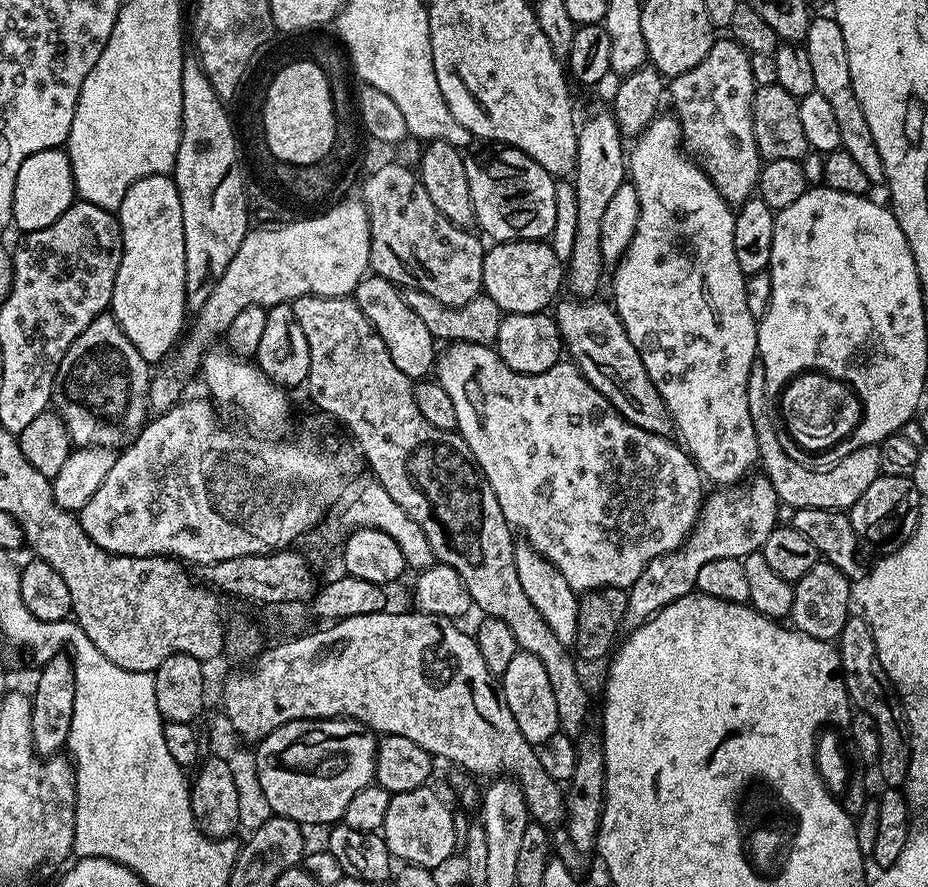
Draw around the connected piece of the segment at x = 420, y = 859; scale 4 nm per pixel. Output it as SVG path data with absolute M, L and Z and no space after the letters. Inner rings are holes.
M432 786L393 794L390 806L386 809L382 835L397 861L404 860L400 862L405 865L416 864L419 868L431 870L457 851L453 809L448 809L447 802Z

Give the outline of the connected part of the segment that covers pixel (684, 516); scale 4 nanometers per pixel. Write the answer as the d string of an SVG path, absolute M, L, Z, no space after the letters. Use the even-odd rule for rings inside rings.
M452 342L445 348L448 349L444 353L441 351L435 361L434 376L440 381L442 390L450 394L450 402L454 402L454 414L458 414L456 432L477 460L486 482L490 484L490 490L494 490L494 498L498 498L498 506L502 506L502 514L508 525L519 535L521 532L526 543L538 550L538 554L545 556L560 571L562 578L570 582L577 594L594 592L597 588L627 590L654 558L684 545L684 539L691 534L700 516L700 509L706 499L706 484L700 469L679 443L671 444L673 441L669 437L659 436L628 422L572 362L559 362L545 373L518 373L502 360L495 347Z

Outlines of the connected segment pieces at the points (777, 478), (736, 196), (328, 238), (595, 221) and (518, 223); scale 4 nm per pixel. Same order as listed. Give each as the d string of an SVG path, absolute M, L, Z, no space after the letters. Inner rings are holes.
M759 358L750 366L746 402L750 406L750 422L754 422L759 467L763 475L768 477L770 486L774 486L776 497L780 499L781 505L788 507L789 504L789 509L792 510L800 508L851 510L854 502L858 502L858 498L862 498L862 494L866 494L866 489L882 475L880 450L874 444L862 446L853 452L845 451L838 463L828 468L819 466L807 468L802 466L802 462L794 462L794 458L790 458L790 454L786 454L784 449L782 436L778 431L778 416L774 411L774 400L766 390L766 370Z
M718 38L698 66L686 74L673 77L668 84L668 100L670 96L670 102L674 106L673 113L680 124L683 147L704 169L724 200L733 206L739 206L751 199L762 167L762 157L754 139L752 114L753 94L758 86L754 82L750 60L751 55L735 40Z
M345 198L334 205L328 212L320 216L303 217L299 220L289 221L278 228L256 228L249 229L238 253L230 260L222 277L211 291L210 297L197 309L194 324L189 325L185 338L177 347L176 353L171 355L167 362L158 372L151 375L148 392L148 403L153 413L168 412L176 403L183 399L182 390L184 384L196 372L203 363L204 353L217 340L219 335L225 335L231 322L242 310L249 306L260 306L269 308L274 305L291 303L299 297L318 296L330 297L332 299L343 299L353 295L362 279L367 275L371 264L370 258L370 228L369 214L365 210L363 201L359 199Z
M611 111L596 112L588 116L579 125L576 133L576 167L574 169L574 185L577 196L578 222L574 237L573 253L566 261L566 288L573 297L592 298L597 295L600 288L600 275L606 270L602 249L599 246L601 237L602 217L605 215L606 206L617 193L618 188L626 183L626 144L620 135L615 118Z
M484 146L481 152L474 153L472 157L469 155L467 159L465 159L464 165L466 166L466 178L470 182L470 198L474 202L474 210L476 211L476 224L478 225L479 231L483 233L485 237L493 236L491 239L496 242L503 242L505 240L547 241L549 237L551 237L552 231L554 230L555 188L557 181L546 170L542 170L542 166L538 166L538 162L534 162L534 158L530 158L526 153L517 148L509 148L507 146Z

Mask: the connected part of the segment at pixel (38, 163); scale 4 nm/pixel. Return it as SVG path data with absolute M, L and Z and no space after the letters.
M63 147L42 150L27 156L18 166L18 178L14 182L14 206L12 207L12 224L21 228L21 233L37 232L62 218L68 207L77 199L76 183L70 166L70 158Z

